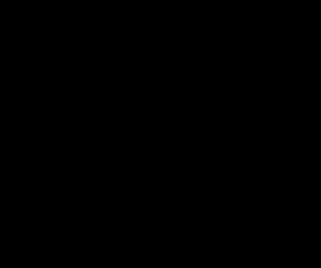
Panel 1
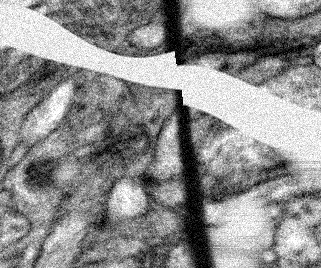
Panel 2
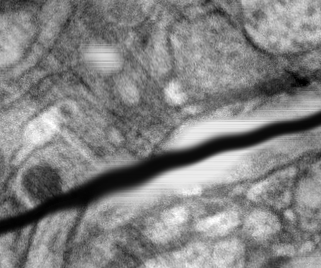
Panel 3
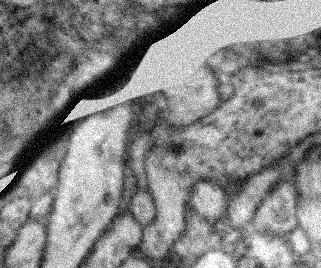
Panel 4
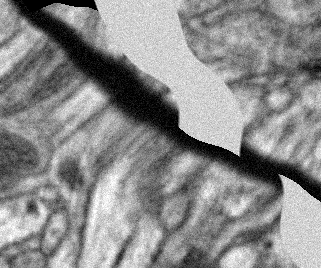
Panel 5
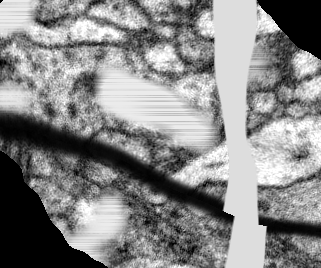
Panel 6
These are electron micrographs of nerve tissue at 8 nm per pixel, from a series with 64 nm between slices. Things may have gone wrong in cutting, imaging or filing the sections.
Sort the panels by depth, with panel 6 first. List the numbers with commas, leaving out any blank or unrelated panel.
6, 4, 5, 3, 2

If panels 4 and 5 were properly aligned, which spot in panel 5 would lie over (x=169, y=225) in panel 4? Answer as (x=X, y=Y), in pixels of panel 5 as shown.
(x=196, y=227)

